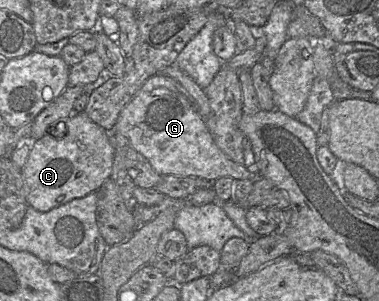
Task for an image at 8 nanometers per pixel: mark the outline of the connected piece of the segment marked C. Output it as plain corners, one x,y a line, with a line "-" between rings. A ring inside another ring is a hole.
84,111
59,121
67,126
66,134
55,137
47,132
36,140
22,168
26,200
41,212
96,192
112,174
115,148
109,131
92,121

